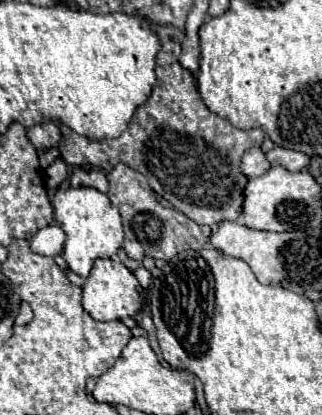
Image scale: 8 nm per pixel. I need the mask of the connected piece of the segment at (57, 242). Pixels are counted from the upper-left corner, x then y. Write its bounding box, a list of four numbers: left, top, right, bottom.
[30,224,66,256]

